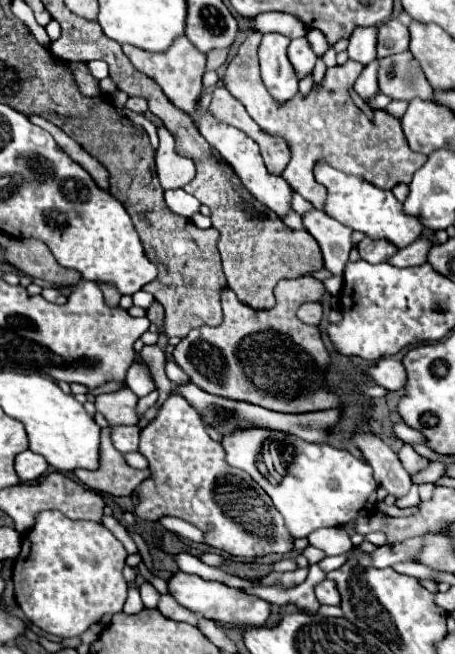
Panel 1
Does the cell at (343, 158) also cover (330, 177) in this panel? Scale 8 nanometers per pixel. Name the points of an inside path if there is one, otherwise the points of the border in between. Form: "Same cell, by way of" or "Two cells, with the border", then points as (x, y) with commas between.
Two cells, with the border (326, 196), (326, 187), (316, 180), (314, 174), (315, 165), (319, 161), (324, 161), (332, 168), (341, 170), (346, 174), (356, 175)

